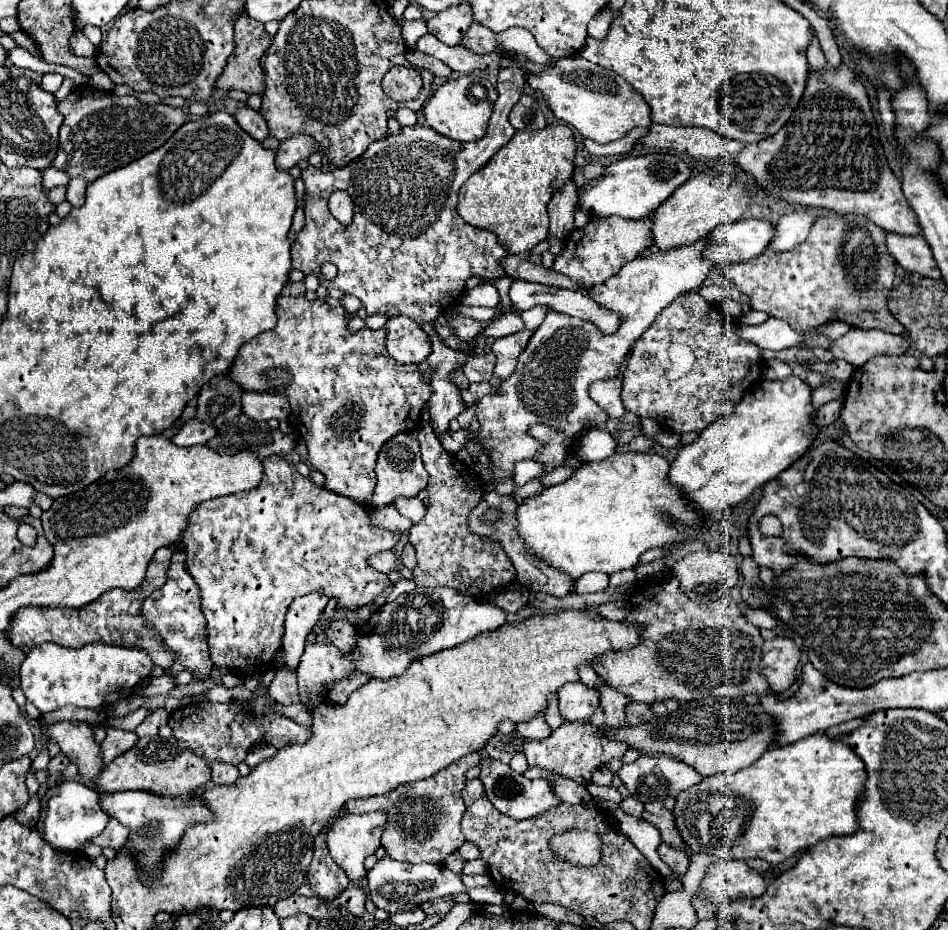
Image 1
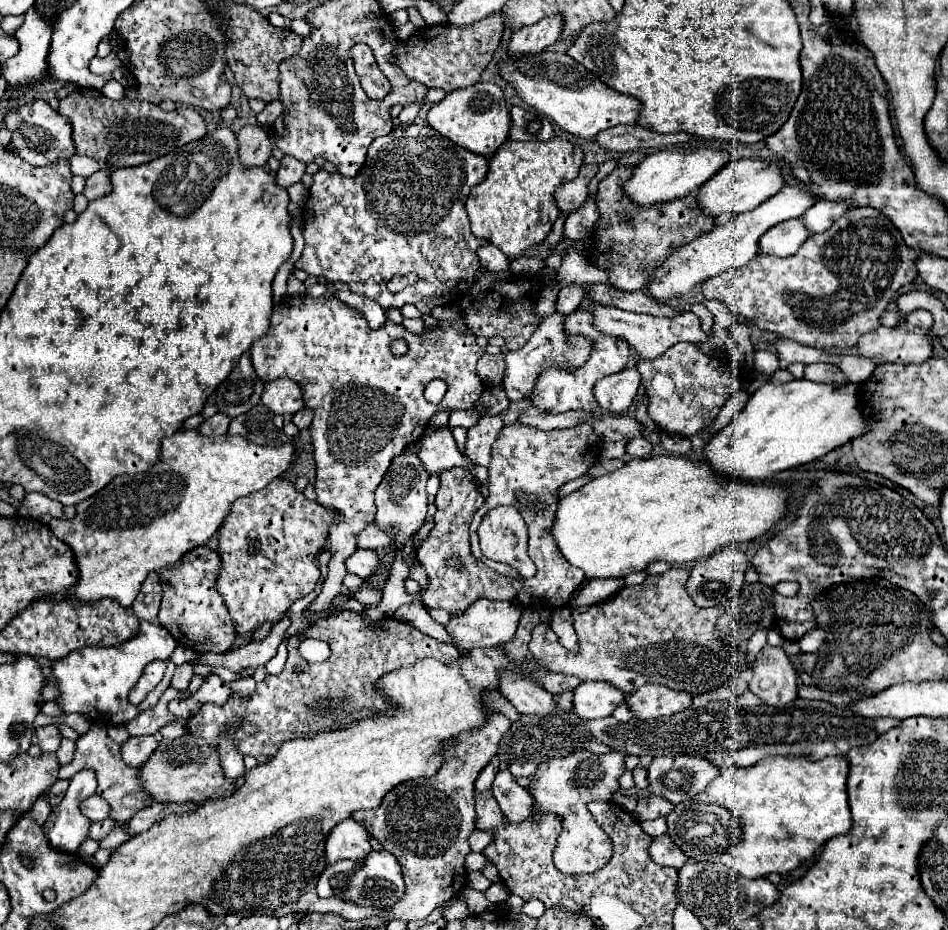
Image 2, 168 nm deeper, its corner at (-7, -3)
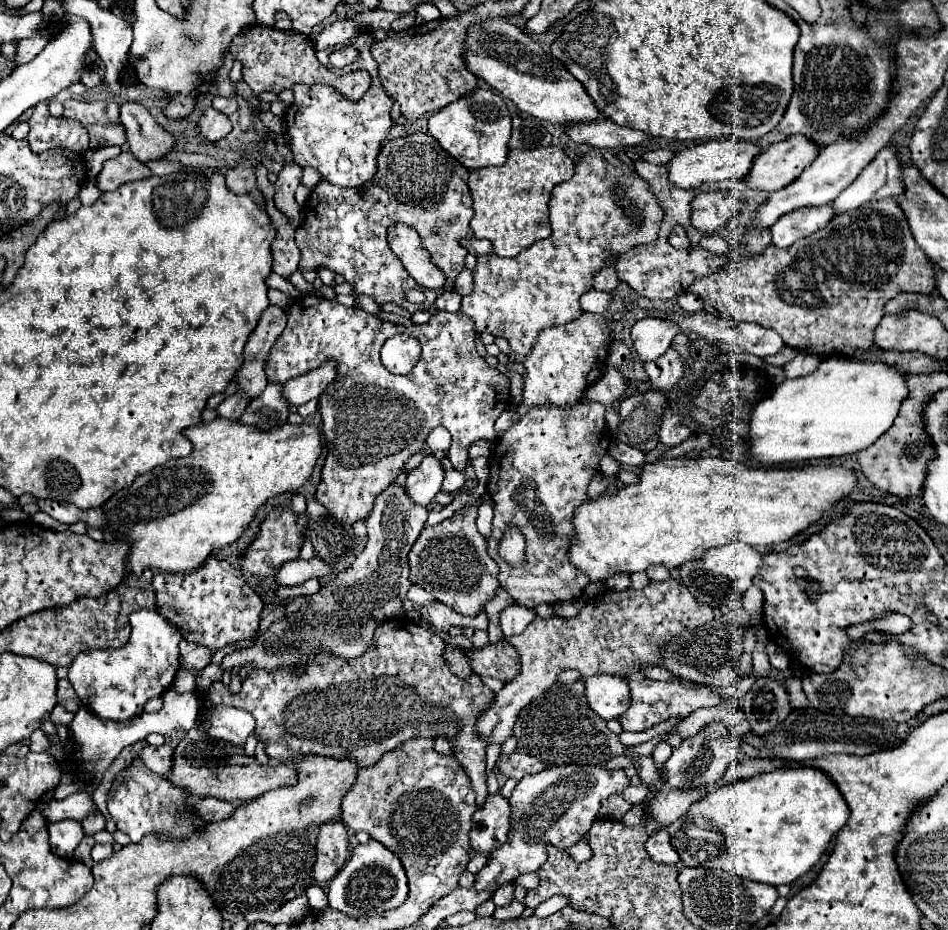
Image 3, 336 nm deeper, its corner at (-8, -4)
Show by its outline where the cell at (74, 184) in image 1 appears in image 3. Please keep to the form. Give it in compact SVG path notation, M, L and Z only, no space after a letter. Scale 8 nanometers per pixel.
M124 151L120 157L104 161L104 167L96 177L96 187L100 191L114 191L122 183L144 179L144 177L150 177L150 169L138 163L130 151Z

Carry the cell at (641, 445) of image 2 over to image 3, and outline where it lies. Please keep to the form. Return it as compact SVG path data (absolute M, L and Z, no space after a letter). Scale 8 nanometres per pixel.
M612 443L610 445L610 455L622 463L622 465L632 465L632 467L642 467L646 463L646 453L642 453L640 449L634 449L626 443Z

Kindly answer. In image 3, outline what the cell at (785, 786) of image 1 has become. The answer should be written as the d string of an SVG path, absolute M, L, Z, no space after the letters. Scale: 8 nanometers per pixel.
M798 765L722 785L666 829L686 867L724 869L742 879L788 885L820 859L848 817L848 805L834 781L818 767Z

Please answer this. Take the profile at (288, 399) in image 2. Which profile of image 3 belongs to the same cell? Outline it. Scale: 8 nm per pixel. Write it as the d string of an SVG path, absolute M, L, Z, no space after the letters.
M326 361L318 369L286 381L284 389L282 389L284 399L288 401L288 405L300 407L300 405L312 401L314 397L318 397L326 389L326 385L334 381L334 377L336 377L336 365L334 365L334 361Z

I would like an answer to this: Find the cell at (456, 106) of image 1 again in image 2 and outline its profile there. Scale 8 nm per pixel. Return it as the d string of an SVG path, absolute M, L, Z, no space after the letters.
M477 82L473 86L453 90L441 102L431 106L427 112L427 122L441 136L479 156L493 156L507 140L511 128L511 116L505 106L503 92L493 82Z

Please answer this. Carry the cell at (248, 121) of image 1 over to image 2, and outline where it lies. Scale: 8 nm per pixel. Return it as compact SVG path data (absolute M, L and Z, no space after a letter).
M243 126L237 134L239 160L245 168L265 166L271 156L271 140L263 126Z

